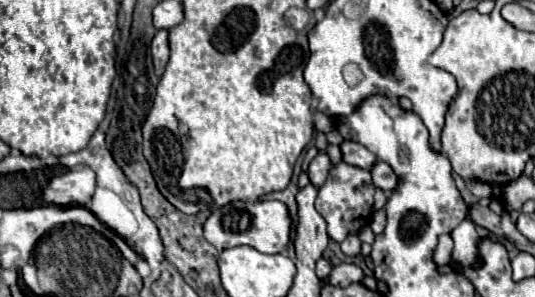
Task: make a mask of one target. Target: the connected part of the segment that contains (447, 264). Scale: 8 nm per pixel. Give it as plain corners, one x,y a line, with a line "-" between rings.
443,234
433,250
433,262
441,274
451,272
451,250
453,250
453,240
449,234

